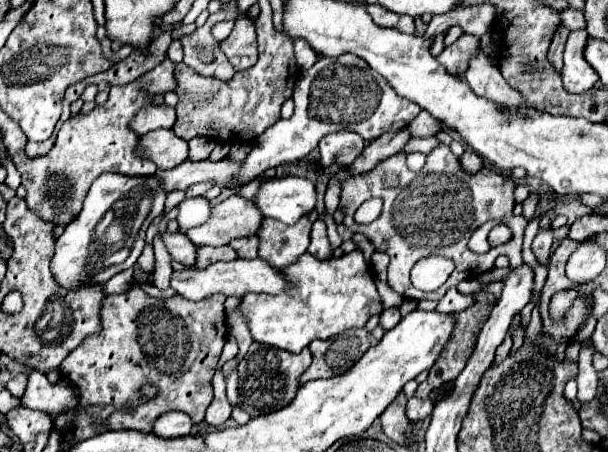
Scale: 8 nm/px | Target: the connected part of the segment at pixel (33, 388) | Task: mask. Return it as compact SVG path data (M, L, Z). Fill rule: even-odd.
M39 369L31 371L27 393L21 399L23 407L47 411L47 413L63 413L65 409L77 405L77 401L79 401L79 393L75 385L71 385L71 381L59 379L57 383L49 383Z

